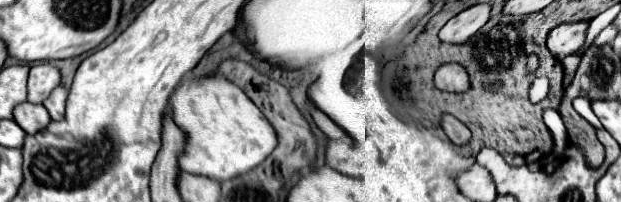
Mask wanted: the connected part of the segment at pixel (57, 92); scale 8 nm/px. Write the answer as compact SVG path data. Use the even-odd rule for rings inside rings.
M55 88L51 92L51 96L43 102L43 106L47 108L51 120L61 120L65 116L65 100L67 100L67 90L65 88Z

